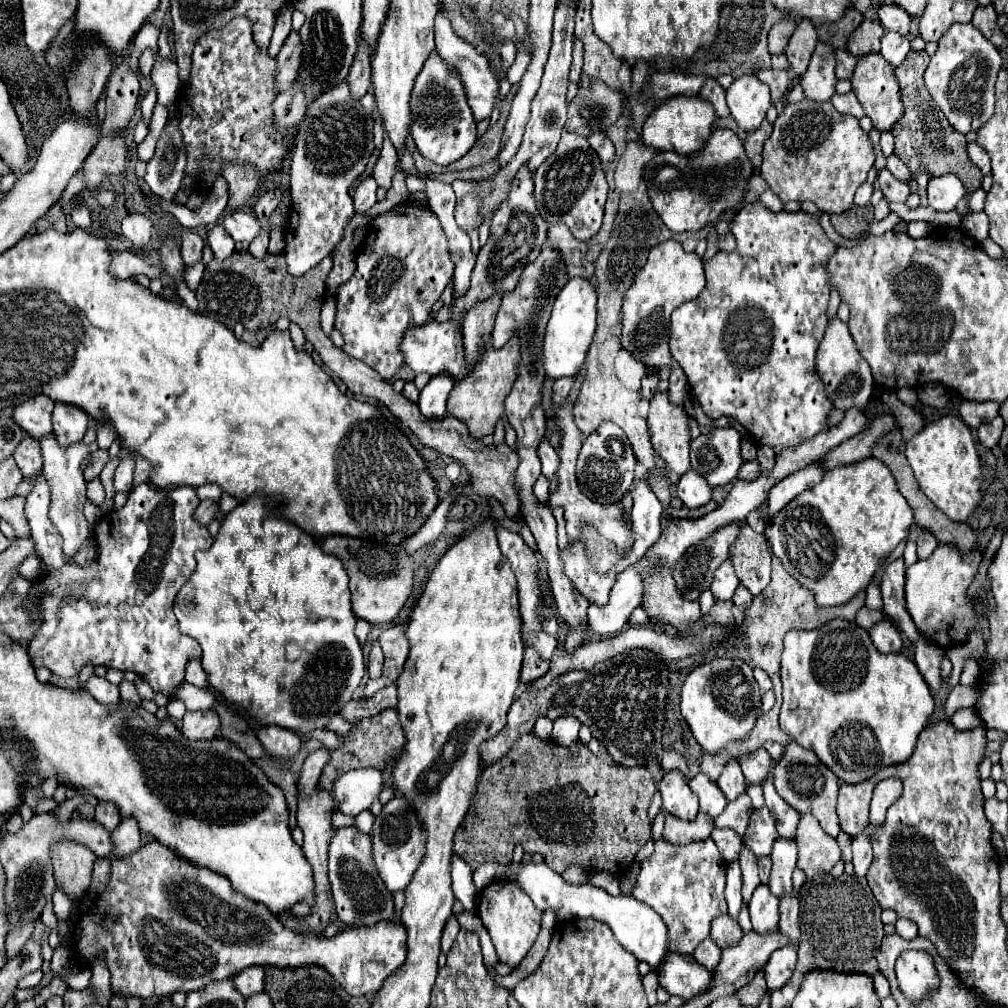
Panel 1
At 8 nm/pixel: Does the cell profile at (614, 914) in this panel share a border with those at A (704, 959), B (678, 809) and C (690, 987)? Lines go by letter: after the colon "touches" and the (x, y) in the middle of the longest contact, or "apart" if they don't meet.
A: apart
B: apart
C: touches (662, 961)

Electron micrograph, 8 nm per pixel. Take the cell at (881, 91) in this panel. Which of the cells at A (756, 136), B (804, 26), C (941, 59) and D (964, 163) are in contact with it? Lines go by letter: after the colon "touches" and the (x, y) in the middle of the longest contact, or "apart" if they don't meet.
A: apart
B: apart
C: apart
D: touches (900, 97)

